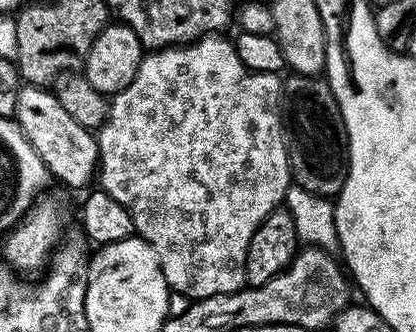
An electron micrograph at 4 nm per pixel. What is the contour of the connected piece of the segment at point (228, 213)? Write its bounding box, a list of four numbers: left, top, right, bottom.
[96,36,292,300]

